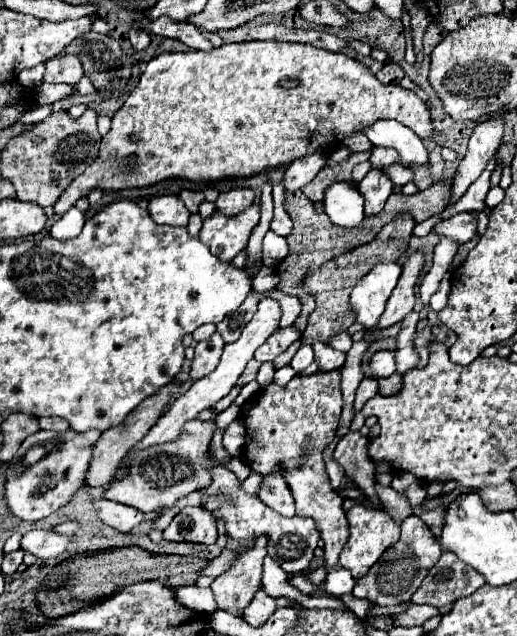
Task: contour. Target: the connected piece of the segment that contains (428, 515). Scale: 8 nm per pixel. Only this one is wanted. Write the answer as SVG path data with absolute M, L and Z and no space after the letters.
M417 506L414 507L414 514L425 521L436 538L440 536L441 528L443 527L443 506L439 506L434 510L426 510L421 506Z

